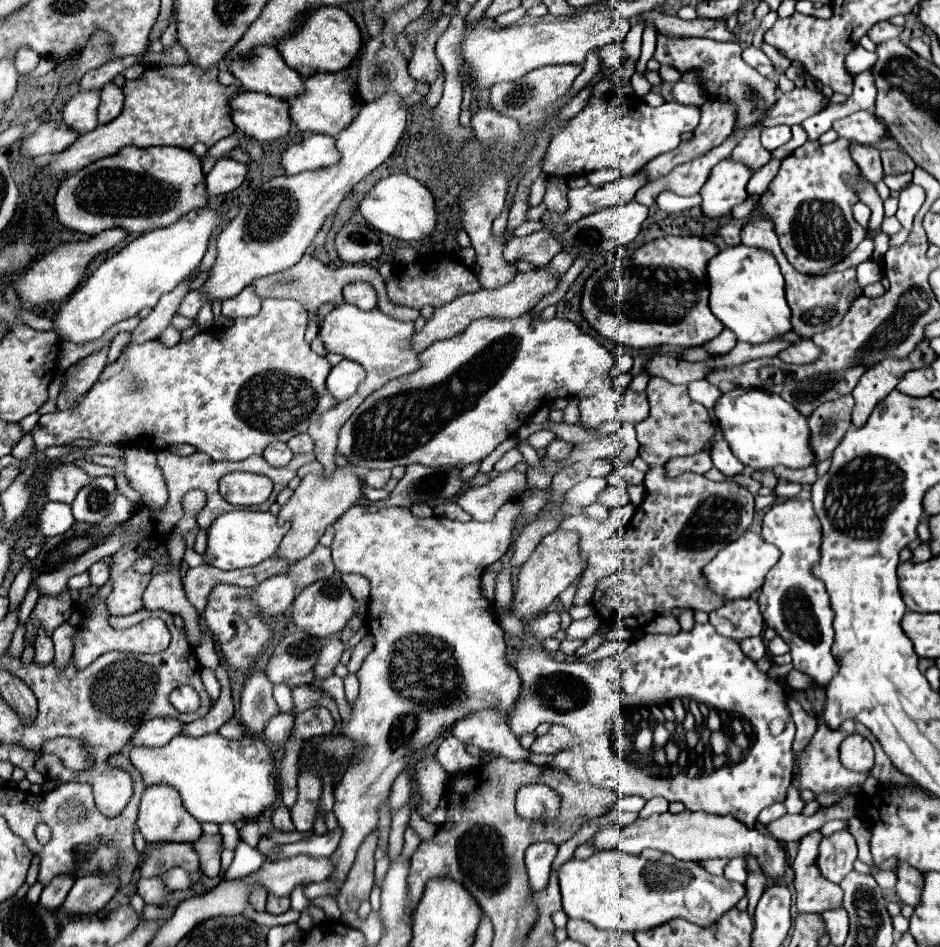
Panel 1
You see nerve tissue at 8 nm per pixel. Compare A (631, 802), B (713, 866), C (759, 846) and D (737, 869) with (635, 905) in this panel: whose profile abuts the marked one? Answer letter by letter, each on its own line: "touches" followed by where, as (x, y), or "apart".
A: apart
B: touches (708, 871)
C: touches (620, 849)
D: touches (732, 880)

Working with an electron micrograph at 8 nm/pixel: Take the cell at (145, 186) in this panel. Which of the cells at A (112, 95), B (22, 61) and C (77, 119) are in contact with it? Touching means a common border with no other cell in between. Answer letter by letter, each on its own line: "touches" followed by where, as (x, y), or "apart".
A: apart
B: apart
C: apart

